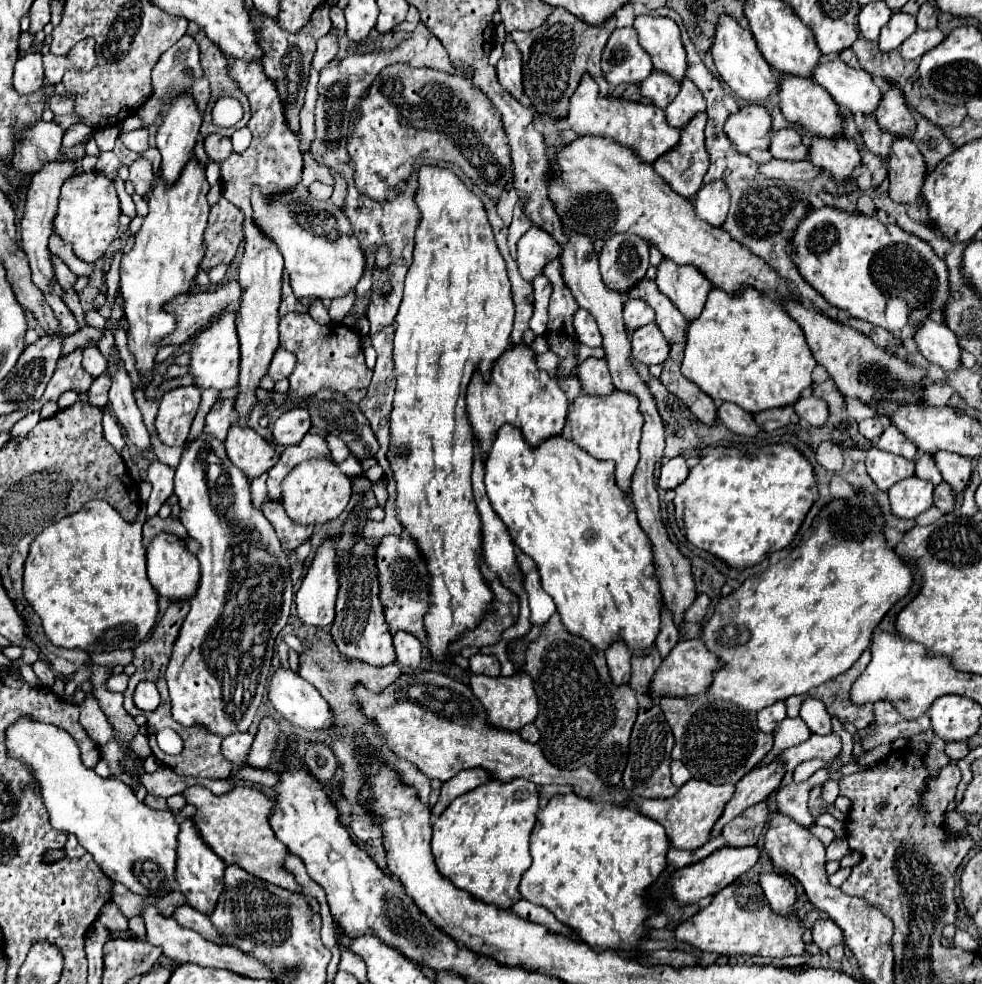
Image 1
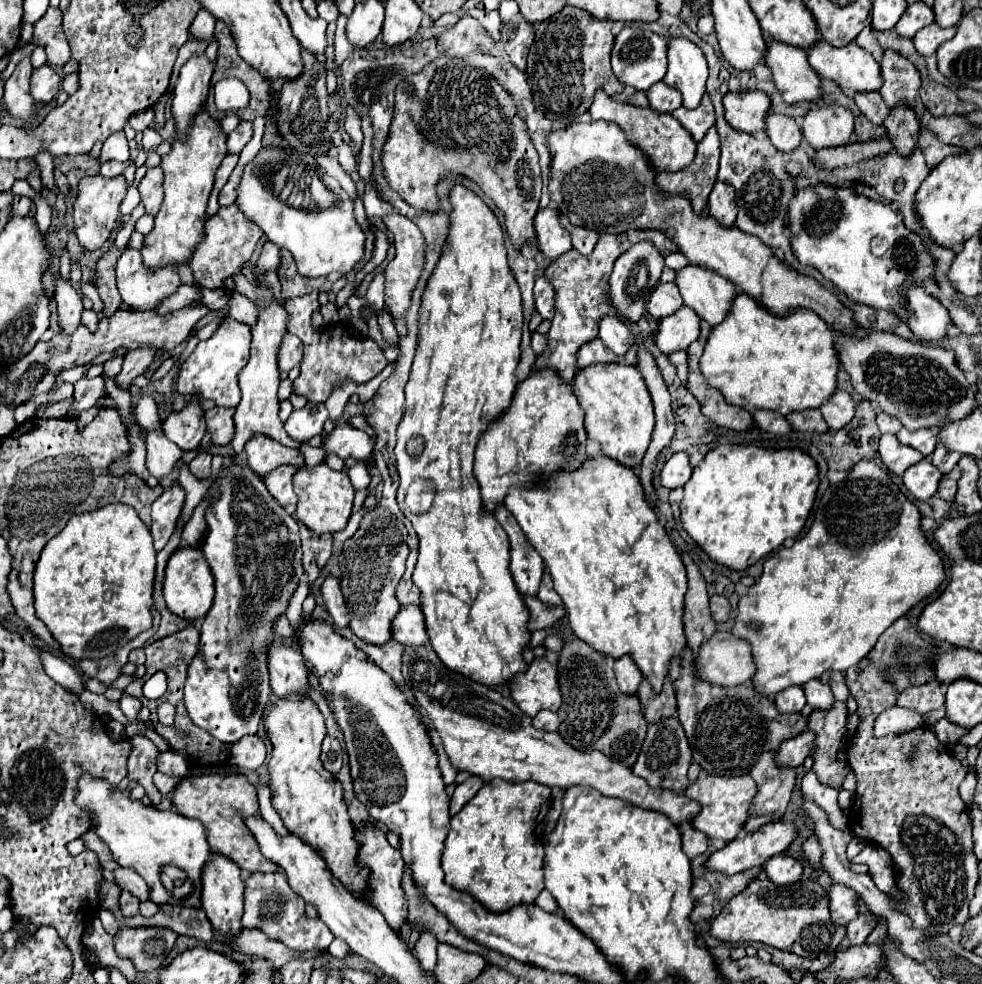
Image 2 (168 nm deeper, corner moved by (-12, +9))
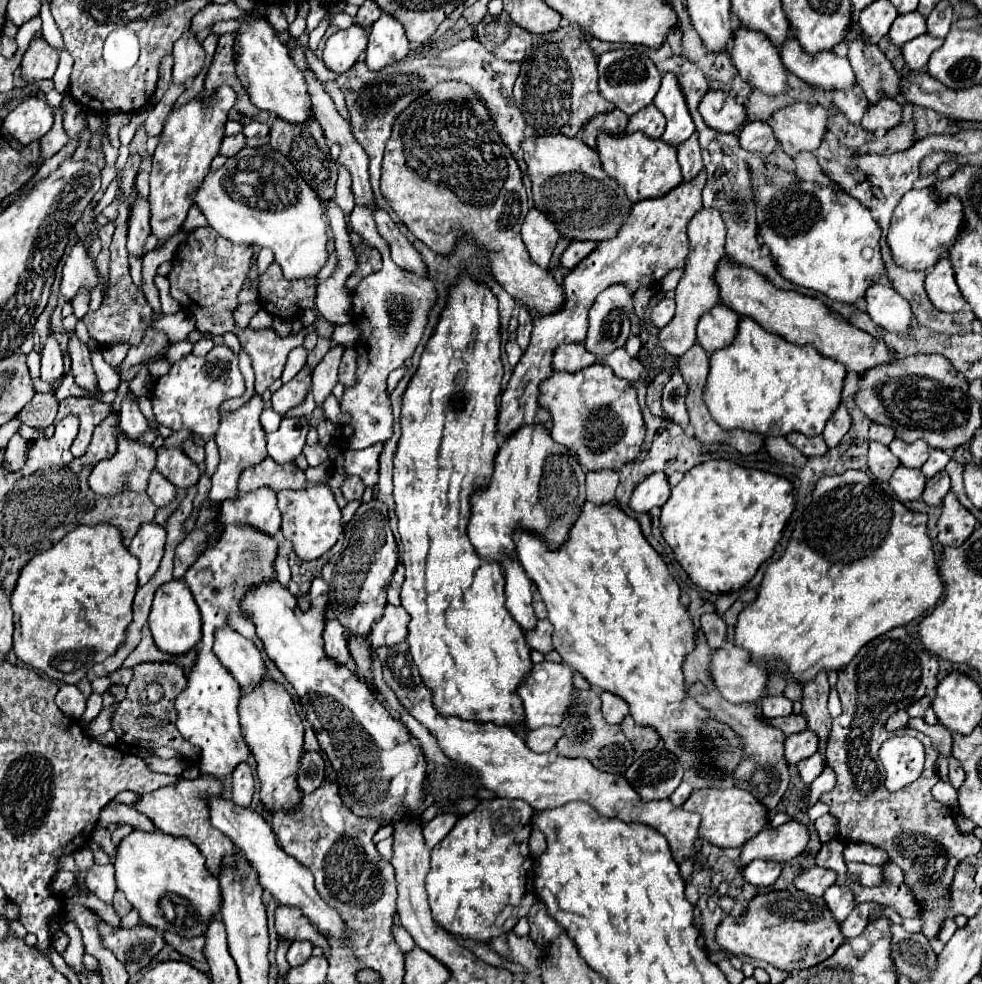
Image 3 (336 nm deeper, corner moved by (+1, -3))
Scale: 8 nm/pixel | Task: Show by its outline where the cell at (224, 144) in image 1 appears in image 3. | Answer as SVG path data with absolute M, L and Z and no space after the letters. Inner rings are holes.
M232 134L232 136L226 136L224 142L222 142L222 148L220 148L220 154L230 158L230 156L238 154L238 150L240 150L244 144L246 144L244 134Z

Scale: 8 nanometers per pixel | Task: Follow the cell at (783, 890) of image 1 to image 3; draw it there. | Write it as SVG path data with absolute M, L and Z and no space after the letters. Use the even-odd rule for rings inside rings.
M752 860L742 870L746 882L760 886L760 888L770 888L778 880L780 872L782 872L782 864L774 860Z

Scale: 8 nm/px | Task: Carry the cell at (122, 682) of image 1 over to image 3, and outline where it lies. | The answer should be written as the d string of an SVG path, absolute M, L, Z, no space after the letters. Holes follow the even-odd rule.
M92 694L92 696L88 698L88 708L86 708L86 712L82 714L80 722L82 722L82 724L90 724L90 722L100 714L100 710L102 710L102 696L100 696L100 694Z

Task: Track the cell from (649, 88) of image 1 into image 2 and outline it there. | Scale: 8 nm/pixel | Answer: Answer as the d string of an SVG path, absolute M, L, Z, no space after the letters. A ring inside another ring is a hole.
M657 82L655 86L651 86L651 90L647 92L647 96L649 96L649 106L653 110L657 110L657 112L669 112L671 114L683 102L681 100L683 96L679 94L679 90L667 86L665 82Z

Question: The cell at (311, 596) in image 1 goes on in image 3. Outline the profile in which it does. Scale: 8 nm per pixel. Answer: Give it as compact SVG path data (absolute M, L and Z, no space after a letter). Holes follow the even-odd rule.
M326 622L324 650L326 650L328 658L336 660L340 666L346 666L348 664L350 652L348 652L348 642L346 642L344 628L342 628L340 622Z

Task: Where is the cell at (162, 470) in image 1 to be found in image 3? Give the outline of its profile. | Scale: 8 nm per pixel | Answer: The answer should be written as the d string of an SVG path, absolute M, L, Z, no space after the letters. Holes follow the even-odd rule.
M154 522L144 524L134 536L128 552L140 560L138 586L148 584L150 578L156 574L164 554L164 542L166 542L166 530Z

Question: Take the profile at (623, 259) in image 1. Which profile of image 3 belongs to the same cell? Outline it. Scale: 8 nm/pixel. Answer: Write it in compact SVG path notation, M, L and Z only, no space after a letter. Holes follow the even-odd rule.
M610 286L602 294L598 294L594 306L590 308L590 328L586 336L586 350L594 356L602 358L602 354L610 354L618 348L622 348L630 336L630 316L632 308L632 294L624 286Z

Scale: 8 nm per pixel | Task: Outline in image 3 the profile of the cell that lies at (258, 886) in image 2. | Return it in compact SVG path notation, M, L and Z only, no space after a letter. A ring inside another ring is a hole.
M308 940L294 942L294 944L288 948L288 954L286 954L286 958L288 958L288 962L290 962L292 968L304 964L310 956L312 956L312 942L308 942Z

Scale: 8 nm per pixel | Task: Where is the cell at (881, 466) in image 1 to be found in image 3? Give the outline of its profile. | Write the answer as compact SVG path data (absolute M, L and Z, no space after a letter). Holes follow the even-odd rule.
M870 442L868 468L878 480L888 480L898 466L900 466L900 460L888 450L888 446L880 442Z

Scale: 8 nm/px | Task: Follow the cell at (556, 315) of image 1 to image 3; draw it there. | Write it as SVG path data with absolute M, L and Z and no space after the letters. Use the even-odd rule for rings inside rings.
M700 172L692 182L682 182L680 186L676 186L672 192L668 192L662 198L650 198L650 200L640 200L632 206L630 216L626 218L626 222L618 228L618 234L614 236L614 240L604 240L598 242L596 250L590 254L590 258L586 258L586 262L580 262L574 270L570 270L564 276L562 288L566 294L566 304L550 316L534 316L534 330L532 330L532 340L526 348L526 352L522 354L520 362L516 364L512 378L508 382L506 392L502 394L502 402L498 408L498 434L502 434L504 438L514 434L516 430L520 430L522 426L528 424L546 424L550 420L550 412L538 406L538 386L542 380L552 376L552 352L556 346L560 344L568 344L568 342L584 342L586 338L586 330L588 330L588 310L594 304L596 296L606 290L608 286L614 284L624 284L630 294L634 294L638 288L642 286L656 286L670 270L674 268L684 268L684 260L688 254L688 236L686 236L686 226L688 222L694 218L694 214L698 214L698 210L702 208L702 188L706 184L706 174Z

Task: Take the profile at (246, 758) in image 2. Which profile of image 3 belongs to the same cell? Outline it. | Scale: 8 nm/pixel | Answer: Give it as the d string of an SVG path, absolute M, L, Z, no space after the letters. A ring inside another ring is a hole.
M240 764L232 772L232 800L238 806L250 806L254 796L254 778L248 764Z

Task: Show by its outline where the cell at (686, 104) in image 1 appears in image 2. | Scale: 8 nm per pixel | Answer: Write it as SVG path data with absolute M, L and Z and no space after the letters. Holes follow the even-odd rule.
M707 92L703 96L703 102L695 108L695 110L687 110L687 108L677 108L673 114L689 132L691 136L699 142L705 132L715 124L715 110L713 110L713 102L711 98L707 98Z

